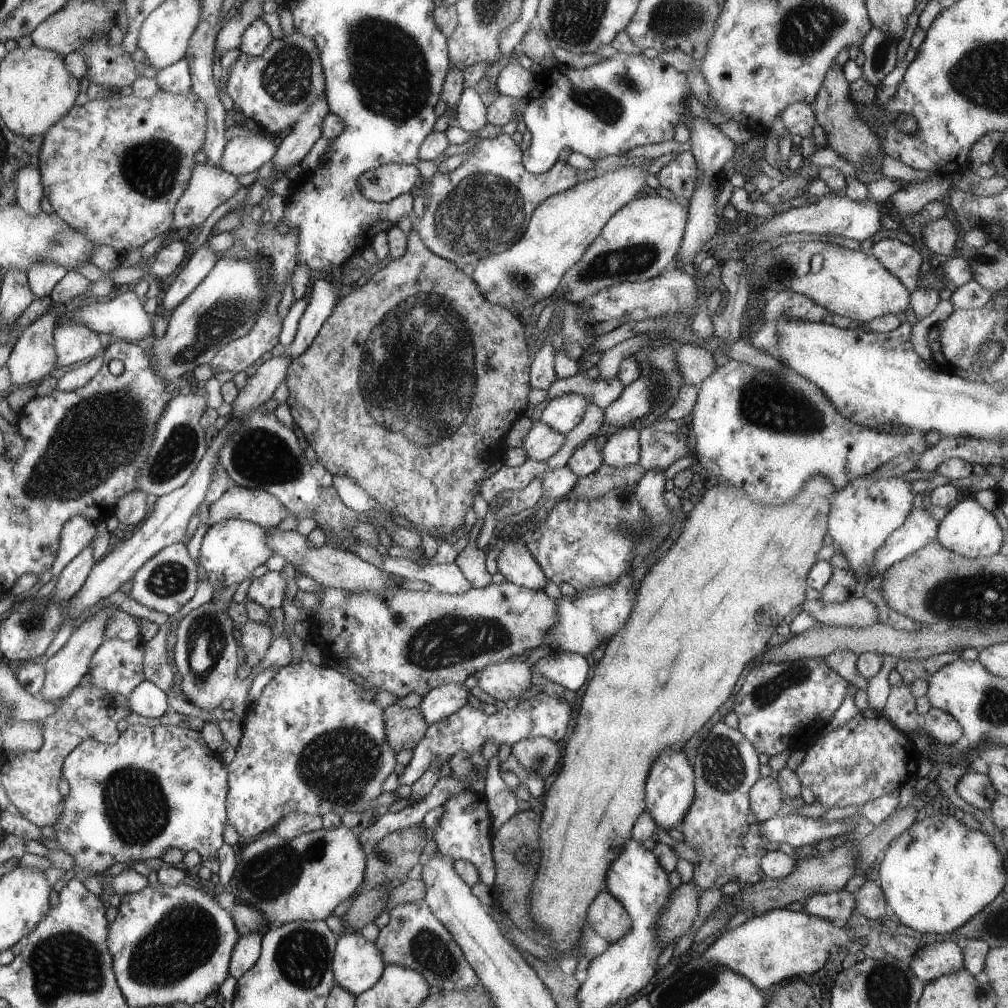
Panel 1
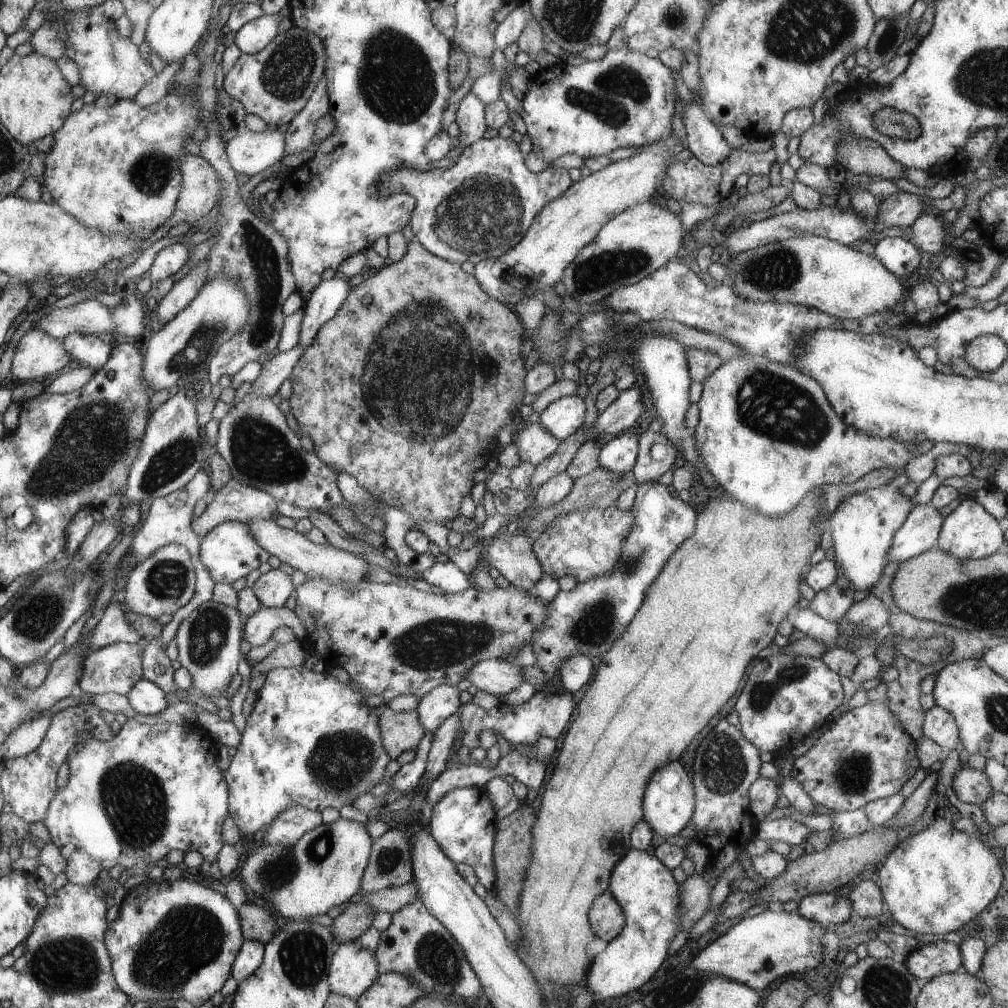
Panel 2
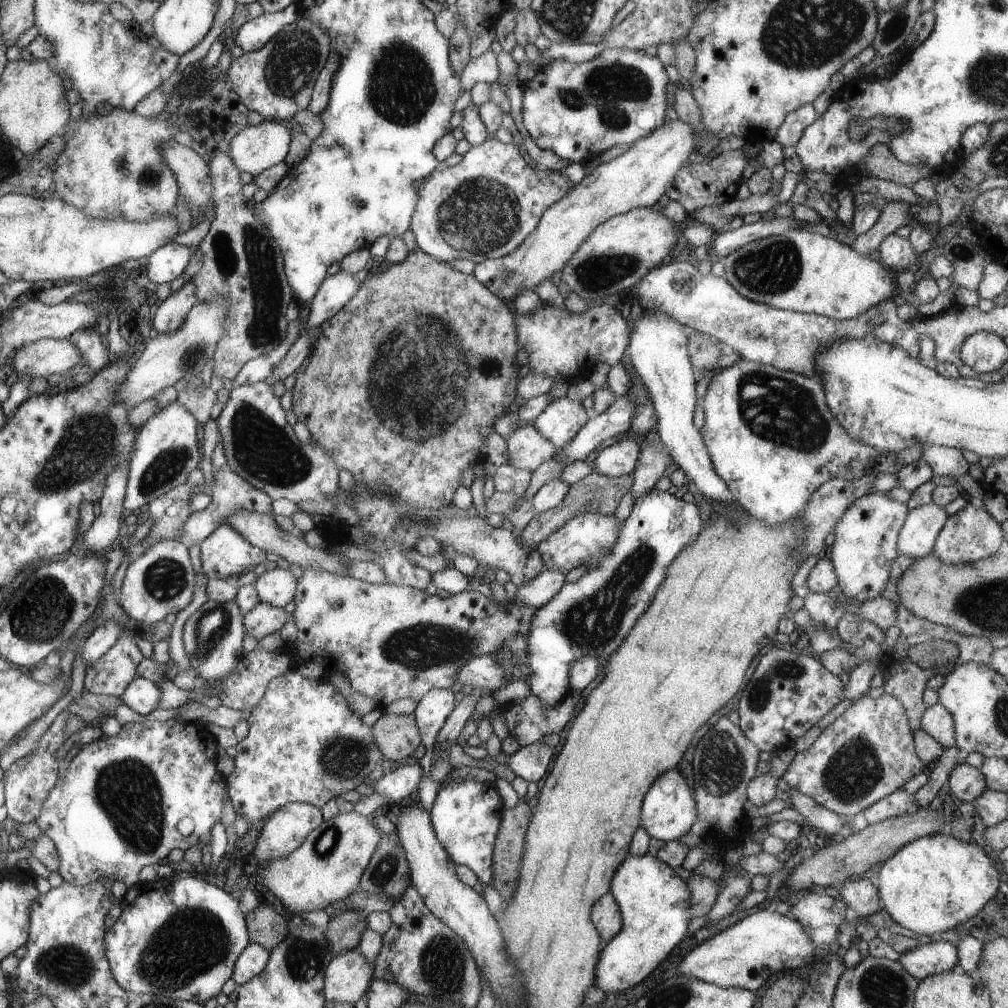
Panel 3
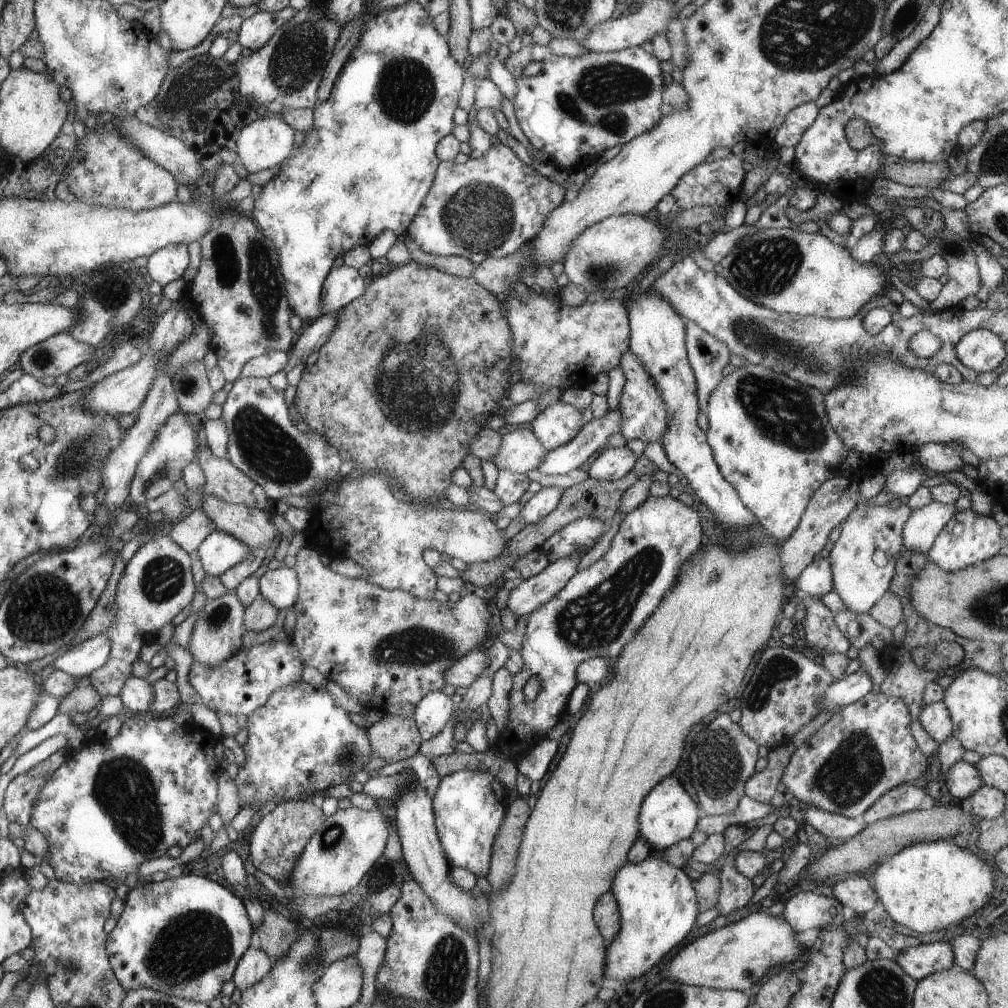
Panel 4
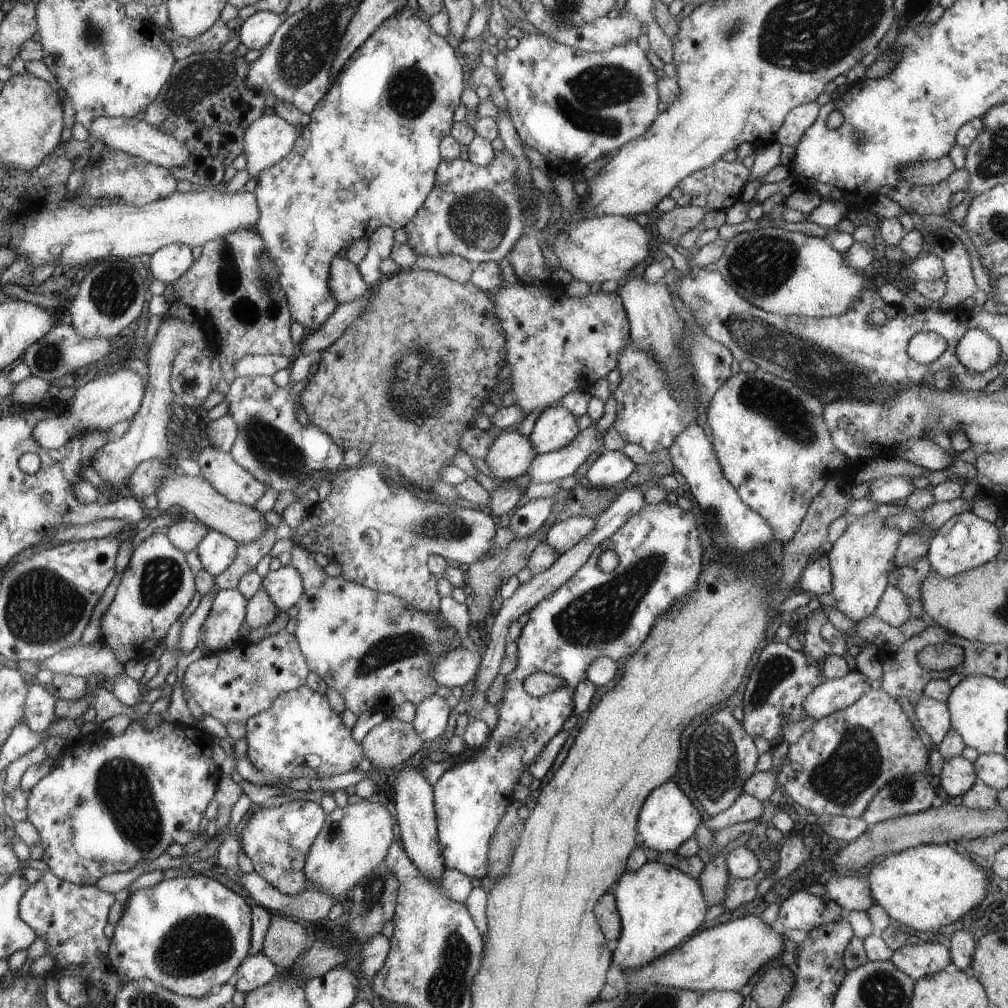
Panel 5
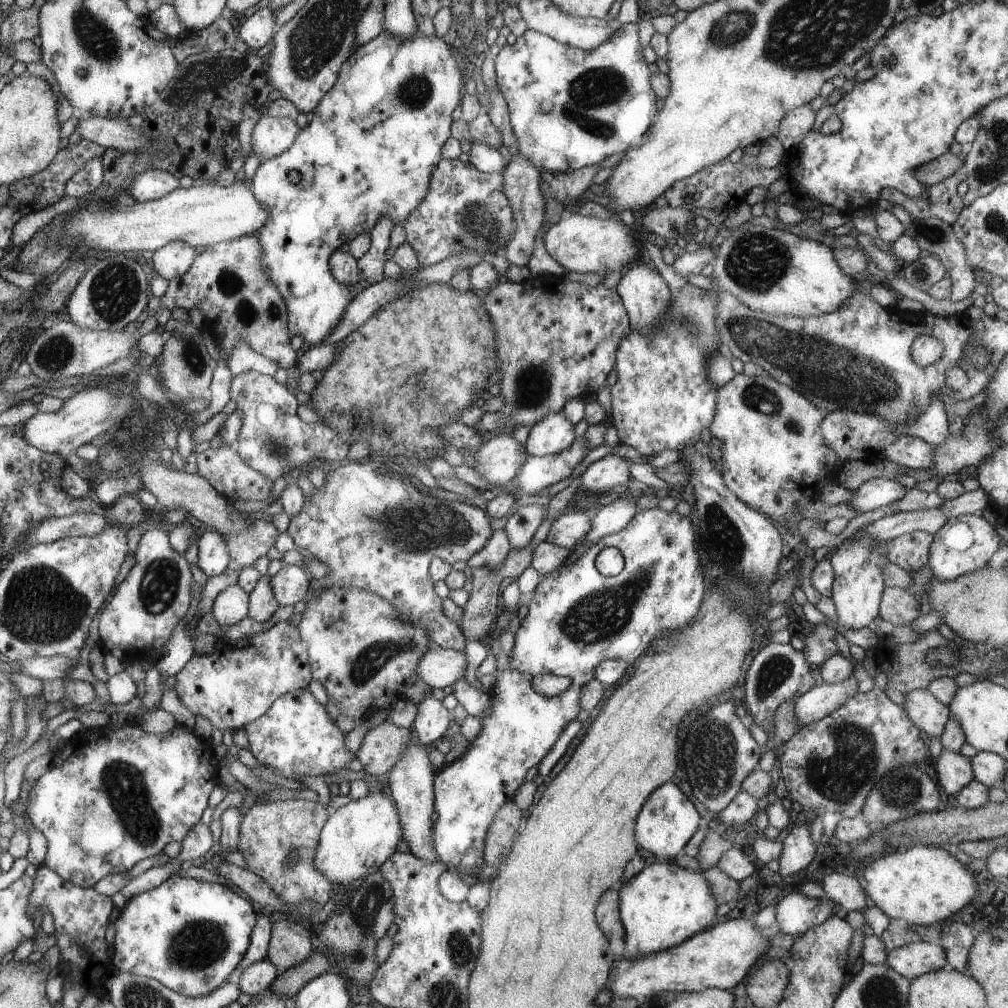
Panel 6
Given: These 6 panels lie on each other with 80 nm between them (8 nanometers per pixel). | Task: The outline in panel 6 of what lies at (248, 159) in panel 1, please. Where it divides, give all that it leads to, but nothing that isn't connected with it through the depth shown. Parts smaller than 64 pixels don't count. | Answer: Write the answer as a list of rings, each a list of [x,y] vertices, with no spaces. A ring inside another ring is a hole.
[[[262,115],[252,130],[251,150],[256,152],[262,164],[288,151],[298,134],[300,129],[295,120]]]

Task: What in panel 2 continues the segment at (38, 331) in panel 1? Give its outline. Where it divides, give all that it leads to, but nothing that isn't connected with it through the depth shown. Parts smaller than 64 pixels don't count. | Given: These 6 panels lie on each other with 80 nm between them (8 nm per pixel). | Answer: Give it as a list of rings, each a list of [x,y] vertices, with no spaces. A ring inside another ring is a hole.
[[[38,327],[22,330],[19,337],[11,360],[11,374],[23,383],[42,382],[72,361],[62,340]]]

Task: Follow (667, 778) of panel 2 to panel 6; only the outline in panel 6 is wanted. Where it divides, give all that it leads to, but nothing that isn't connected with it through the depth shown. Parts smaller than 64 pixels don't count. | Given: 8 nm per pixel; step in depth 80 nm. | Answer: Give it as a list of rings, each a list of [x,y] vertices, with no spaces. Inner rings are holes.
[[[668,781],[651,792],[640,809],[635,822],[635,837],[640,848],[652,852],[659,862],[673,860],[682,852],[702,823],[694,804],[682,793],[678,785]]]

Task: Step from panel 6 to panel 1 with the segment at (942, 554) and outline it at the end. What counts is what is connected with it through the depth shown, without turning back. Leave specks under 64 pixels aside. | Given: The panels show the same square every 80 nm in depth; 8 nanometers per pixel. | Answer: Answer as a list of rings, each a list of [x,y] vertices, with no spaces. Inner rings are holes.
[[[974,496],[960,500],[939,522],[937,530],[937,541],[948,550],[956,554],[976,558],[980,556],[989,557],[999,552],[1004,542],[1004,535],[996,517],[986,510]]]

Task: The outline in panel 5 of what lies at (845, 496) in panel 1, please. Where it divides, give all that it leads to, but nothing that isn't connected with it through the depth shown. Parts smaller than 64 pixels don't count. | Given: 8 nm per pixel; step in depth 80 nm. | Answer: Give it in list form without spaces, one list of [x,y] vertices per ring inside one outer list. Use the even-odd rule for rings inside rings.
[[[869,511],[862,516],[852,518],[842,536],[836,542],[833,542],[833,547],[827,555],[833,576],[831,592],[837,601],[836,608],[854,622],[857,623],[872,615],[884,591],[890,586],[888,584],[888,575],[897,567],[895,554],[899,540],[903,536],[904,534],[896,527],[889,527],[886,524],[886,518],[879,516],[878,511]]]

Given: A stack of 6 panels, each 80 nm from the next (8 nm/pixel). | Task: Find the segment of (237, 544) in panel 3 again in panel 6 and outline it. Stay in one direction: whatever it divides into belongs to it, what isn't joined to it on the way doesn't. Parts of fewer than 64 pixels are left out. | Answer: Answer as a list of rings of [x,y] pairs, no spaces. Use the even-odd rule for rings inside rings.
[[[205,532],[198,539],[198,562],[209,577],[221,575],[229,566],[231,552],[226,536],[219,532]]]

